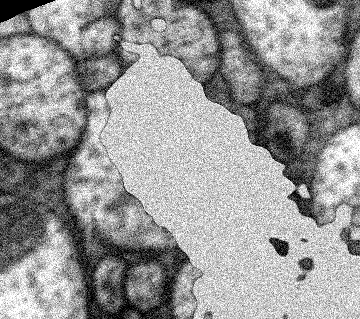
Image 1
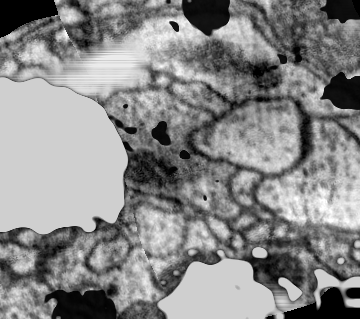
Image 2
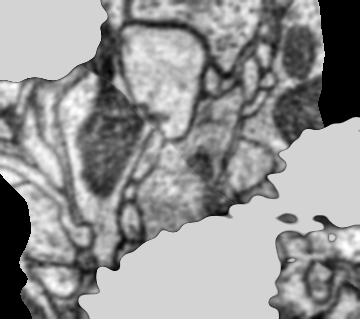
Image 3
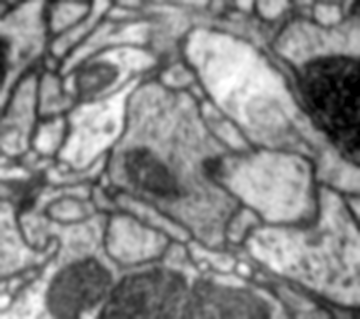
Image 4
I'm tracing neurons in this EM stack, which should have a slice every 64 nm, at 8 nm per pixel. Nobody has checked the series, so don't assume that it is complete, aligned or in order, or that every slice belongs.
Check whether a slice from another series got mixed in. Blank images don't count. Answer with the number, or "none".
1

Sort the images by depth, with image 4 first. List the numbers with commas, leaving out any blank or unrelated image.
4, 2, 3

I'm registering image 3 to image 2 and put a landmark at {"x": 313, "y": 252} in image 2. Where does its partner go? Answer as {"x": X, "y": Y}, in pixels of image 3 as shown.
{"x": 282, "y": 7}

